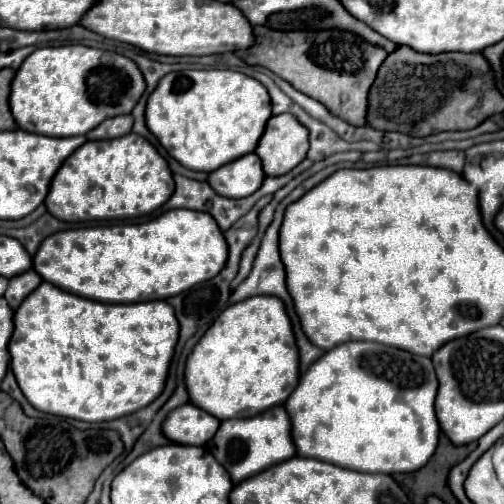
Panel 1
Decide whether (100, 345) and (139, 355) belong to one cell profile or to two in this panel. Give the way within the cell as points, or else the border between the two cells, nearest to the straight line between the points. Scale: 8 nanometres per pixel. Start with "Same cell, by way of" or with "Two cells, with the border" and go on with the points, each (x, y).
Same cell, by way of (120, 354)

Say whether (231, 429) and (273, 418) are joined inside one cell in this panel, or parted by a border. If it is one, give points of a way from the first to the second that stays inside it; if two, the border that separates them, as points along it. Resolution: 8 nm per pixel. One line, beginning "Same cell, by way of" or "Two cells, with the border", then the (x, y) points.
Same cell, by way of (251, 427)

